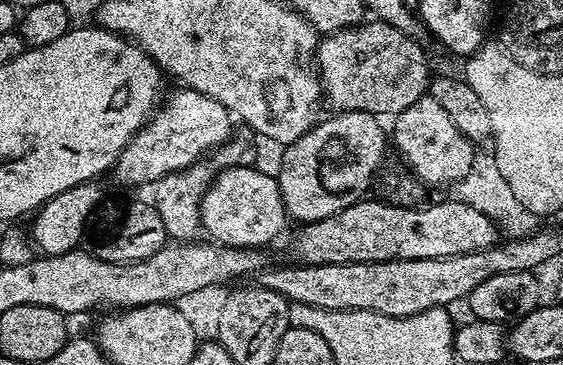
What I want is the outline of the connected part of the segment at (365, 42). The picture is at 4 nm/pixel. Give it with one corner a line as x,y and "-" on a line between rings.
363,21
357,27
329,32
319,42
316,52
316,74
325,102
329,106
331,103
335,112
367,111
379,117
398,115
427,94
432,72
422,51
425,51
423,44
379,21

